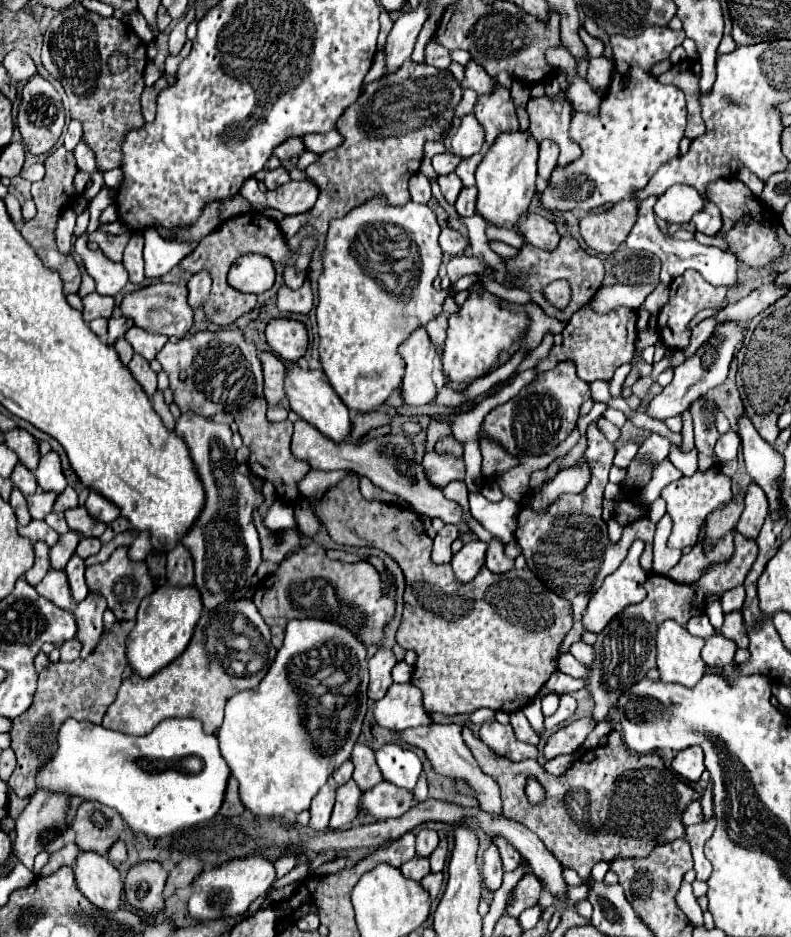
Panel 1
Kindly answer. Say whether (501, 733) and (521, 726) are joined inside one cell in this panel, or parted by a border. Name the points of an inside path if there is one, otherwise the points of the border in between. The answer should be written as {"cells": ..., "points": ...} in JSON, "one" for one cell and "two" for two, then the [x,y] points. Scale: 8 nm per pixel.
{"cells":"two","points":[[510,723],[512,725],[513,731],[515,732],[516,738],[520,740],[520,742],[525,742],[526,744],[537,746]]}

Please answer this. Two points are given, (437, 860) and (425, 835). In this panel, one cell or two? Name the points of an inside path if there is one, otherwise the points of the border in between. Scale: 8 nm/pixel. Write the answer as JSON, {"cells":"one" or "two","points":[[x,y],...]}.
{"cells":"two","points":[[429,857],[430,854],[432,854],[432,852],[434,852],[434,850],[437,848],[439,840]]}

